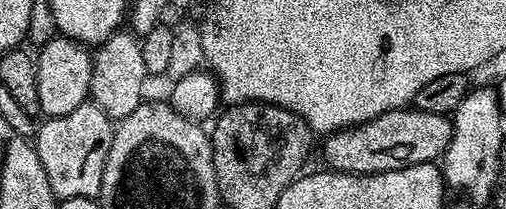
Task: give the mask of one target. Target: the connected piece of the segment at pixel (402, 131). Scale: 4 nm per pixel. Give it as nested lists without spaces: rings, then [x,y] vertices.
[[[415,107],[395,109],[378,115],[373,121],[367,121],[365,125],[354,125],[350,129],[340,129],[336,133],[327,134],[323,138],[324,161],[328,164],[325,166],[329,170],[341,173],[381,173],[427,161],[435,162],[437,159],[443,158],[451,138],[452,122],[445,114],[427,113]]]

